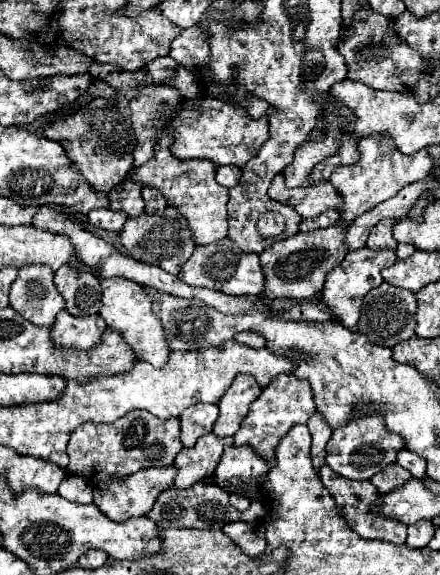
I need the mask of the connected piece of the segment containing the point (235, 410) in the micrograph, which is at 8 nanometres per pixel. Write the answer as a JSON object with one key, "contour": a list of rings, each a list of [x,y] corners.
{"contour":[[[240,374],[234,378],[232,386],[228,388],[228,392],[222,396],[218,408],[220,408],[220,416],[214,424],[214,434],[216,436],[234,436],[236,430],[240,428],[240,422],[244,420],[248,406],[252,400],[258,398],[260,394],[260,384],[256,382],[256,378],[248,376],[248,374]]]}

